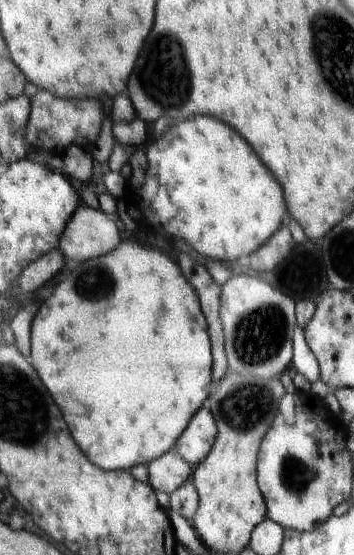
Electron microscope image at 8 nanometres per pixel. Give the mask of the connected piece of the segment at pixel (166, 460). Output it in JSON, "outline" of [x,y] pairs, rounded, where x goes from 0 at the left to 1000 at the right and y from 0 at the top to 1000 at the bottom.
{"outline":[[[492,809],[432,827],[412,841],[418,870],[438,885],[452,883],[475,892],[528,868],[545,850],[537,836],[523,832]]]}

